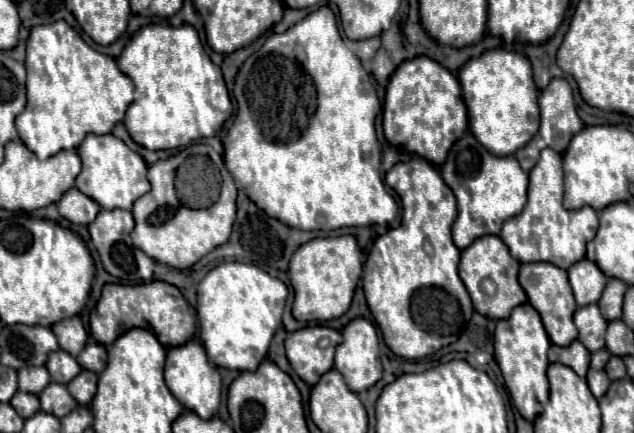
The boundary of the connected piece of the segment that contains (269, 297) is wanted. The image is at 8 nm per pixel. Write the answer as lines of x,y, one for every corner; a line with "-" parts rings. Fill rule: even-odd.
223,262
207,272
207,276
197,286
197,318
201,326
201,340
211,362
215,362
215,366
231,370
257,370
259,362
267,356
275,330
281,326
281,314
287,294
287,286
281,280
269,276
253,264

